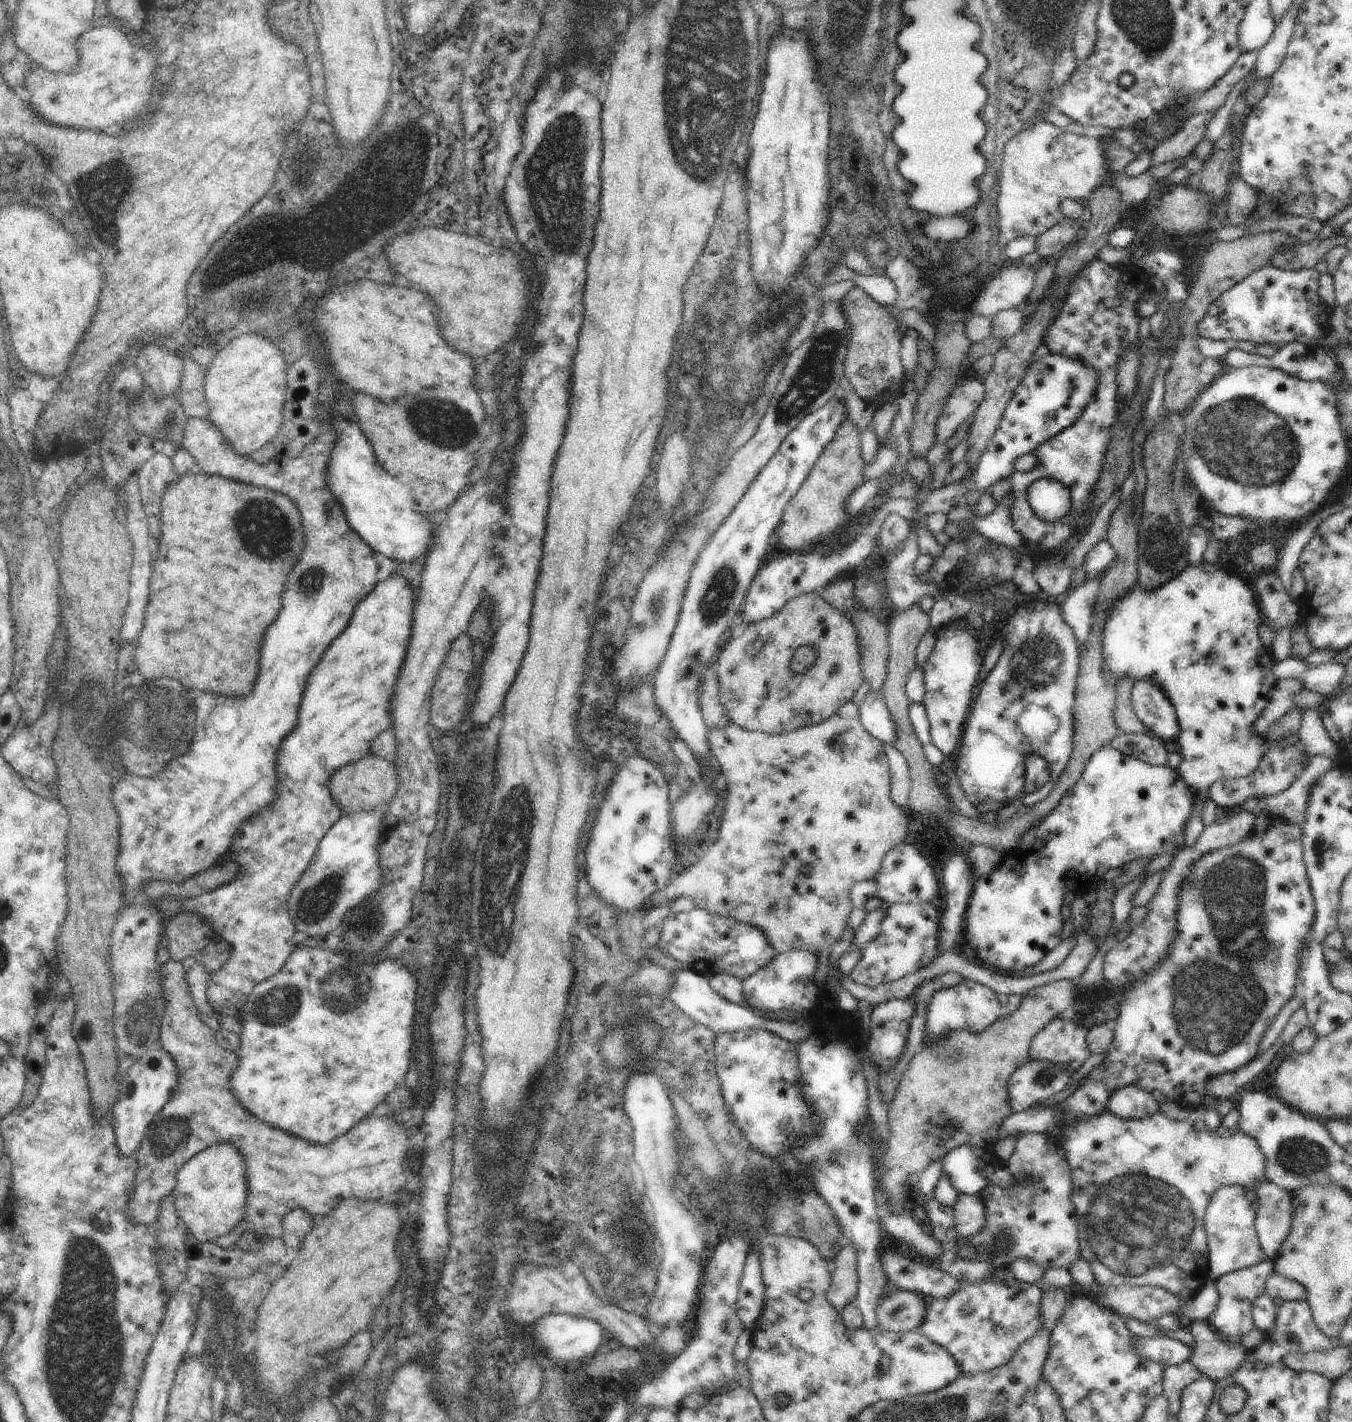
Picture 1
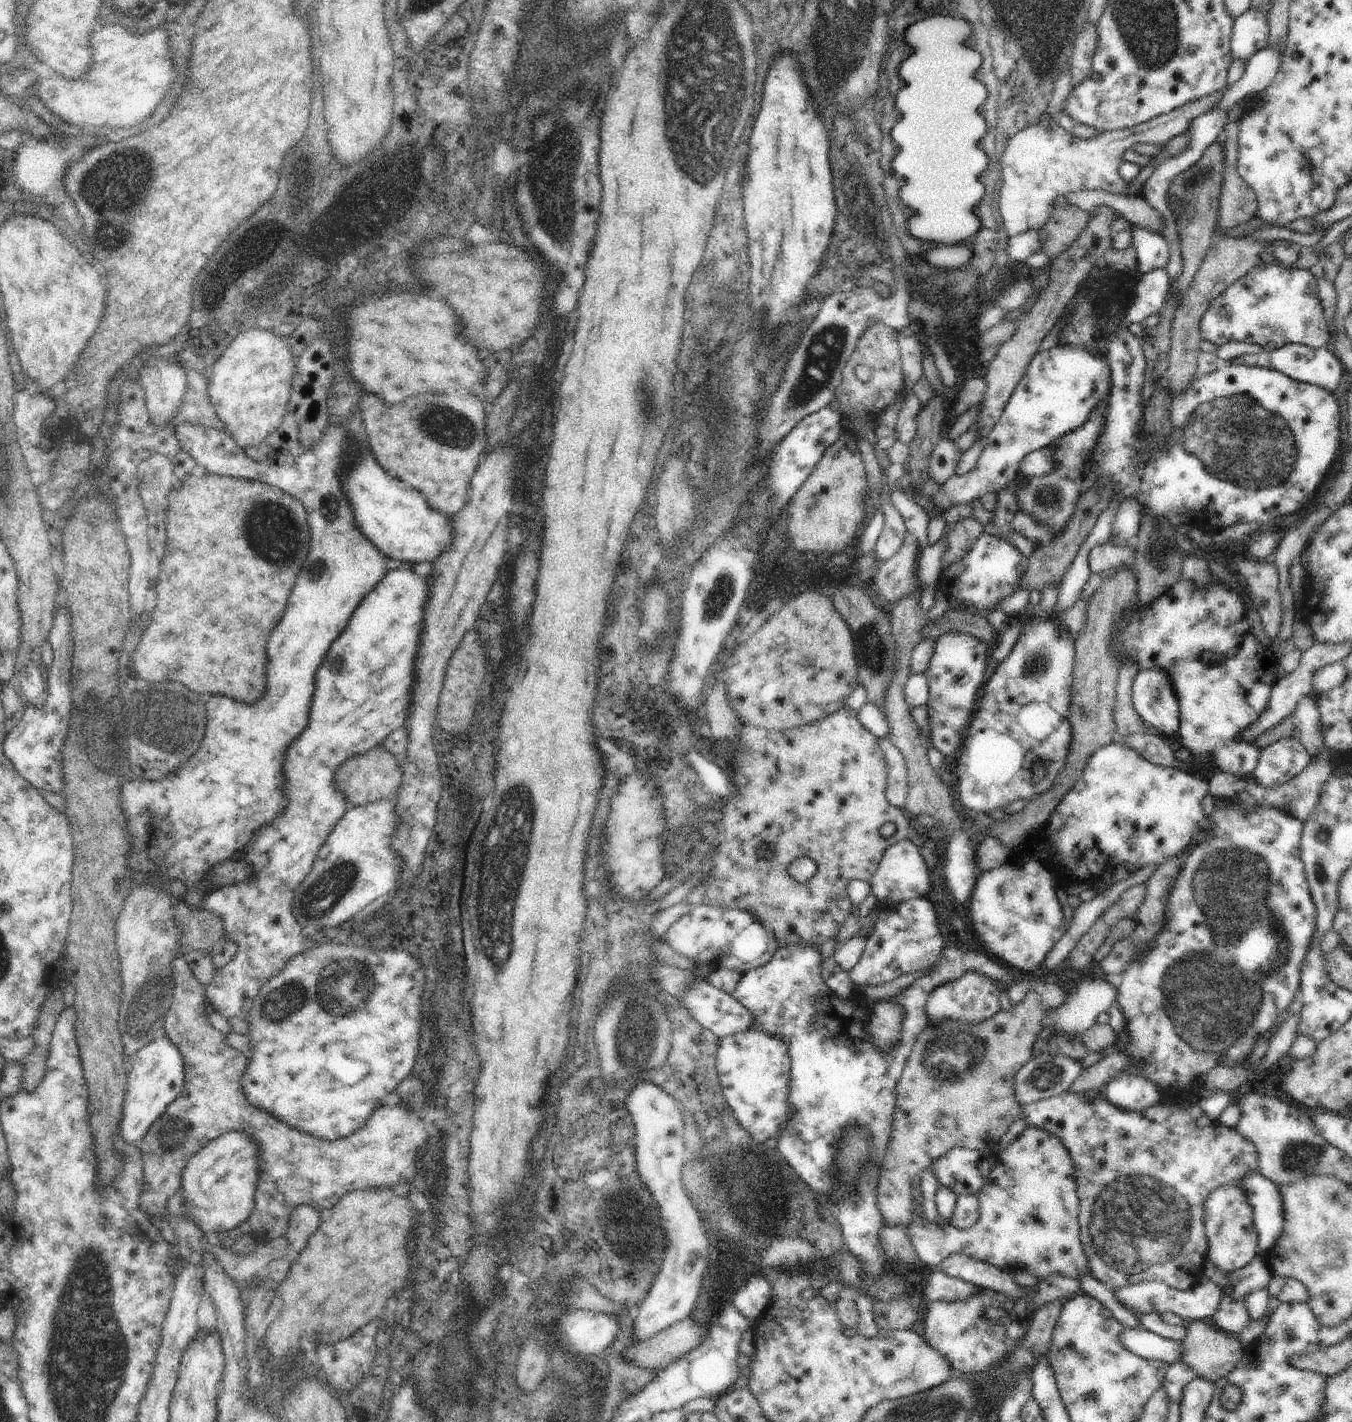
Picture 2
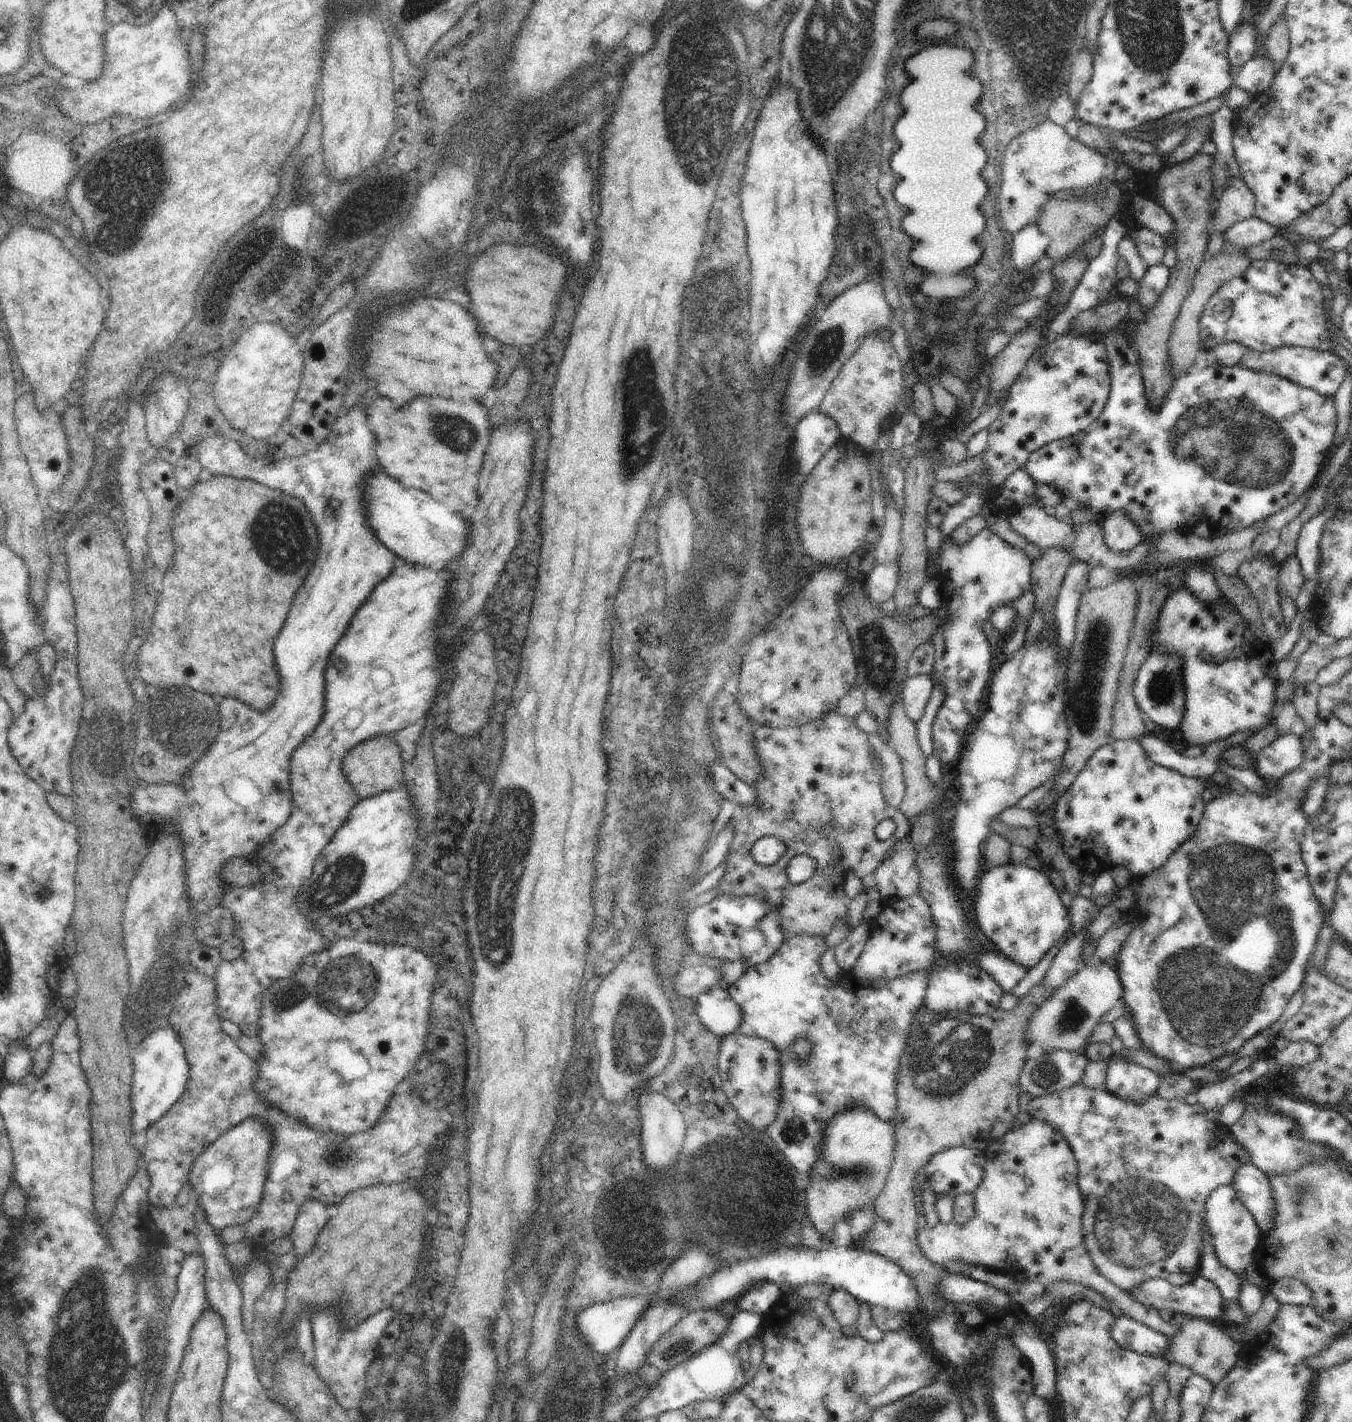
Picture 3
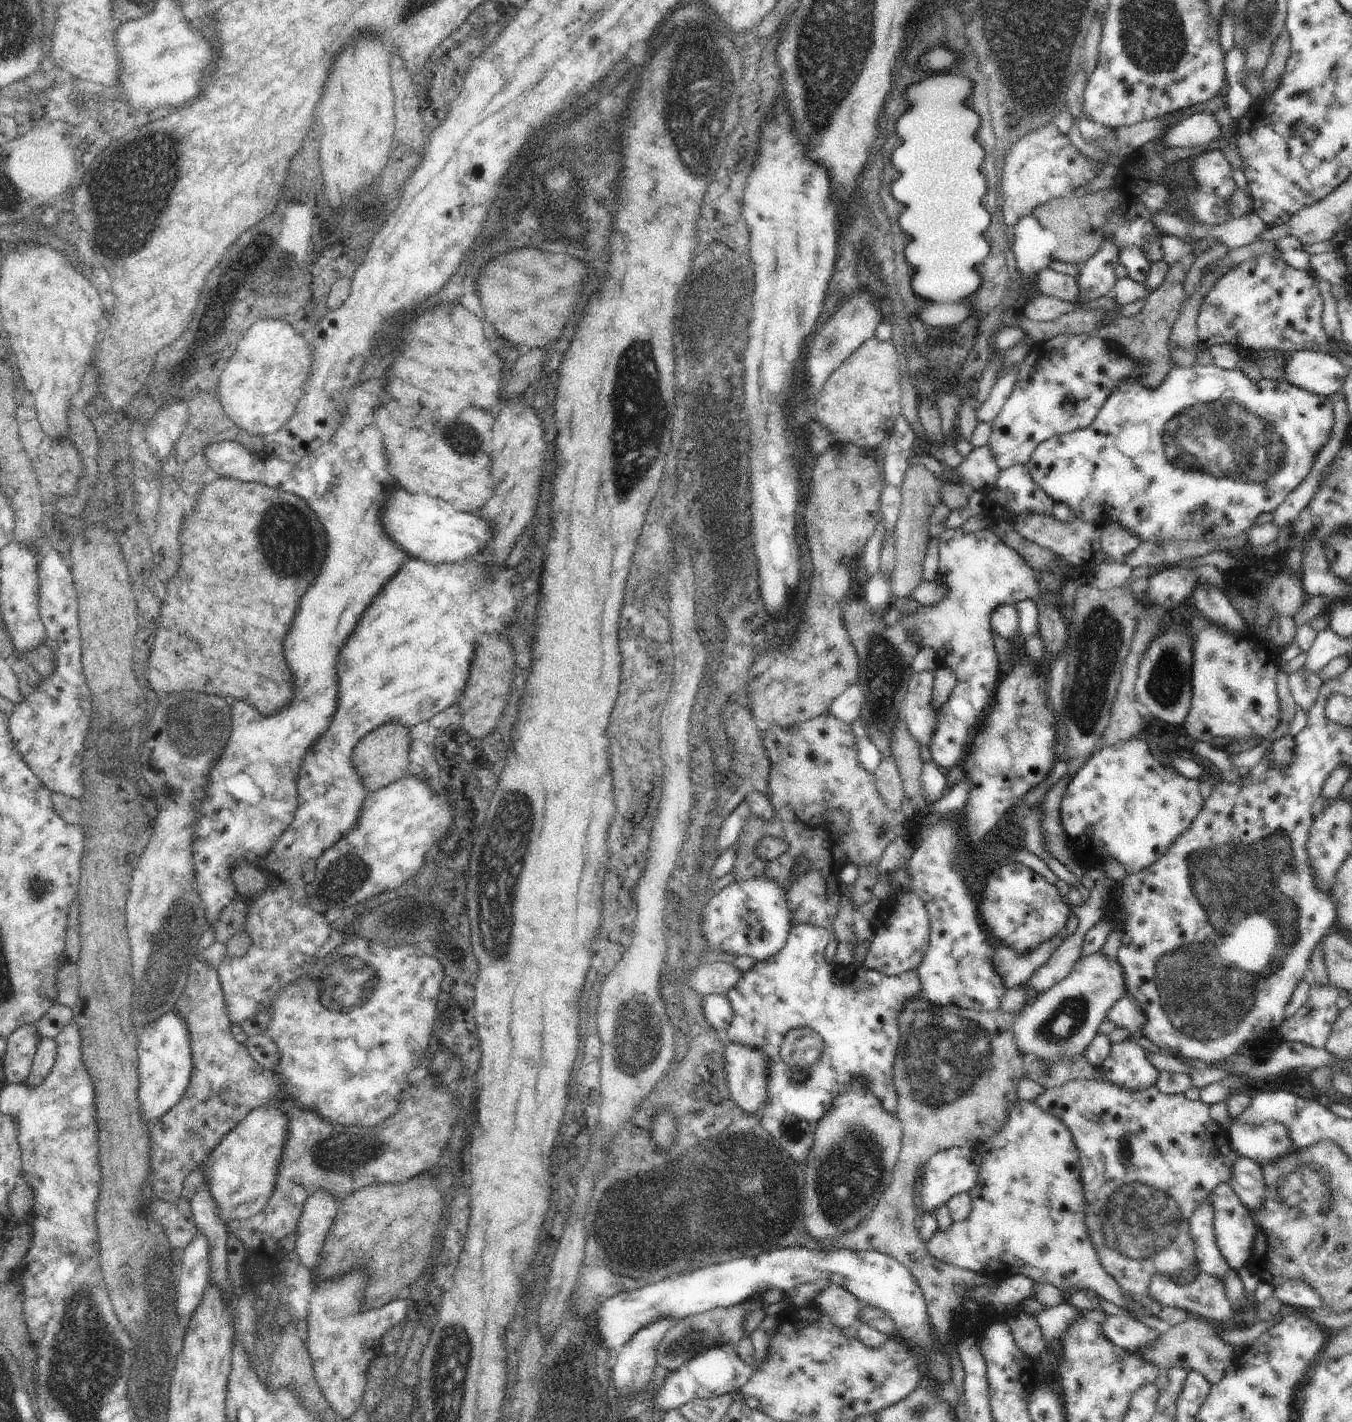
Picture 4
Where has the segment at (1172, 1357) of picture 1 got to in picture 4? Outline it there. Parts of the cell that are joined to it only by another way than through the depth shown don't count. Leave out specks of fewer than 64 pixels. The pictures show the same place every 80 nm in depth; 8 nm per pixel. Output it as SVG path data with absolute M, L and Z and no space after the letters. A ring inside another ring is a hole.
M1128 1314L1108 1315L1102 1324L1102 1332L1114 1345L1132 1353L1137 1353L1148 1344L1154 1344L1160 1338L1157 1330L1152 1330Z

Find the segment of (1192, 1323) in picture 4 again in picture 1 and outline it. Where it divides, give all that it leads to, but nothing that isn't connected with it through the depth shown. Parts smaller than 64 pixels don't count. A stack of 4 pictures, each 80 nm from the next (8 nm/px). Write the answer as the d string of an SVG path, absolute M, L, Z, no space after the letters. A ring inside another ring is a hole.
M1208 1320L1192 1323L1190 1332L1194 1335L1195 1345L1190 1361L1210 1380L1221 1381L1232 1376L1242 1366L1248 1350L1241 1343L1222 1340Z

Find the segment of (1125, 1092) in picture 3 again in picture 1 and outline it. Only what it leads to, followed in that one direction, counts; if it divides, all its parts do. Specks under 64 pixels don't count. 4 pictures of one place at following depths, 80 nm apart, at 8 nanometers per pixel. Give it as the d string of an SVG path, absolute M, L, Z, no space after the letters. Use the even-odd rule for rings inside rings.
M1128 1085L1110 1097L1107 1110L1121 1119L1142 1119L1158 1113L1159 1105L1151 1093Z

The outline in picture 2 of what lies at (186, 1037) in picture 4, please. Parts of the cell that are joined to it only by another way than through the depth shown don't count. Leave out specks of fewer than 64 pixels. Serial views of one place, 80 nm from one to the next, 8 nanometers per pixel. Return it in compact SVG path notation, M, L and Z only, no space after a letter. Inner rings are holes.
M166 1035L138 1051L131 1063L118 1134L126 1145L142 1140L154 1121L162 1116L168 1105L177 1098L184 1086L185 1073L181 1053Z

